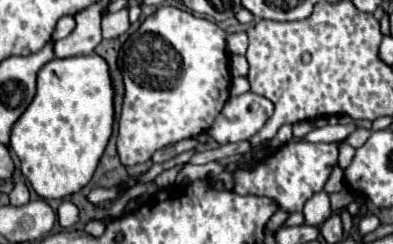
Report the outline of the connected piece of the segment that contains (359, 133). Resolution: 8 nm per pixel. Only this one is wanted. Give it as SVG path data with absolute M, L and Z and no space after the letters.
M358 128L354 134L350 134L350 136L346 138L346 142L348 142L350 146L354 146L354 148L360 148L360 146L366 144L368 138L370 138L370 130L368 130L368 128Z

